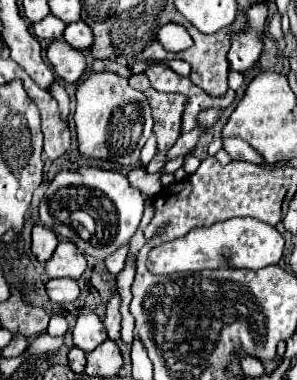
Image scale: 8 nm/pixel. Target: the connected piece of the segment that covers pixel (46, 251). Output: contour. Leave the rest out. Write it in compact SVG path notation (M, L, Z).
M36 225L32 229L32 253L40 263L46 263L52 257L56 245L58 239L56 233L52 233L52 229L46 229L42 225Z

